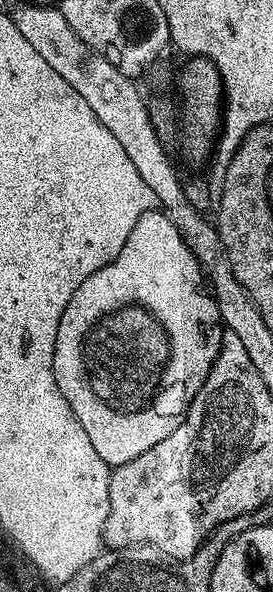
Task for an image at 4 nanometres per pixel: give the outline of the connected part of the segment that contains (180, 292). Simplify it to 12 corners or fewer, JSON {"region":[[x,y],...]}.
{"region":[[140,214],[80,282],[56,386],[119,468],[180,426],[222,345],[203,270]]}

